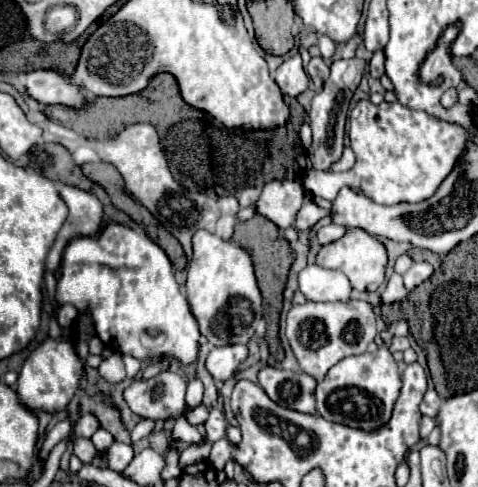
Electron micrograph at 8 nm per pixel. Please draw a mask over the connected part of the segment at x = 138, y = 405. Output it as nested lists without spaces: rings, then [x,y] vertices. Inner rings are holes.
[[[169,370],[149,380],[135,380],[123,396],[135,414],[163,420],[181,414],[185,408],[185,388],[185,380]]]

